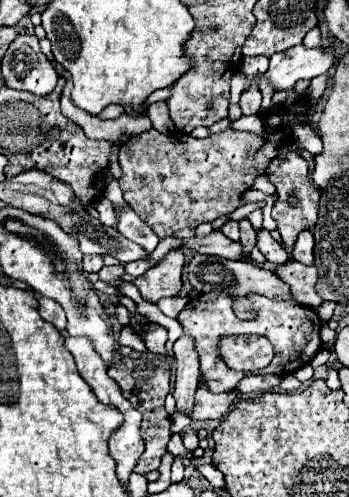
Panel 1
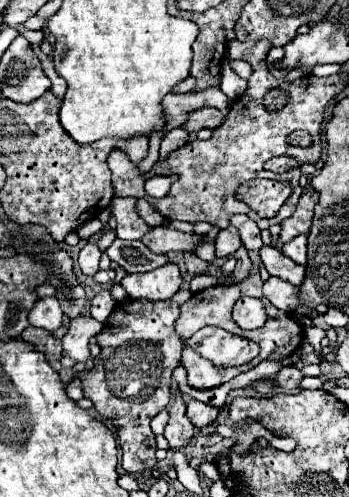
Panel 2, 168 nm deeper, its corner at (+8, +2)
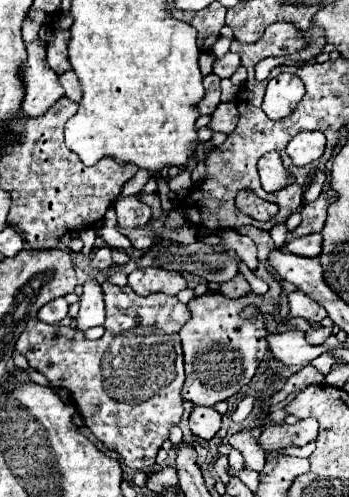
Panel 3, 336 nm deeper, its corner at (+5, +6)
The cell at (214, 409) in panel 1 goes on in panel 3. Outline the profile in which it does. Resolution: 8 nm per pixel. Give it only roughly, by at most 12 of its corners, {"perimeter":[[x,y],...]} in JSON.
{"perimeter":[[195,406],[189,416],[193,436],[211,440],[221,428],[221,414]]}

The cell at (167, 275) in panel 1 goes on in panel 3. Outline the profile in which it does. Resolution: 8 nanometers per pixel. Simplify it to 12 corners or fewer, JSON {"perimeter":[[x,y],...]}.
{"perimeter":[[137,268],[129,286],[139,296],[169,296],[187,288],[179,272]]}

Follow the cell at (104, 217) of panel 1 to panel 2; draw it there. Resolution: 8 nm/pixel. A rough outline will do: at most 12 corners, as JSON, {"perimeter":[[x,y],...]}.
{"perimeter":[[102,232],[86,240],[78,266],[88,276],[98,272]]}

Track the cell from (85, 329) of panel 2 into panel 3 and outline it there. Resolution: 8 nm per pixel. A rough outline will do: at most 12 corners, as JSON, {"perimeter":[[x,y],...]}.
{"perimeter":[[95,280],[83,284],[77,328],[103,326],[103,290]]}

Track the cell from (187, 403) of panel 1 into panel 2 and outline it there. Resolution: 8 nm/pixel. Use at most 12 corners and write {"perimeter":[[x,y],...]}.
{"perimeter":[[172,394],[164,436],[172,448],[192,442],[194,424],[180,394]]}

